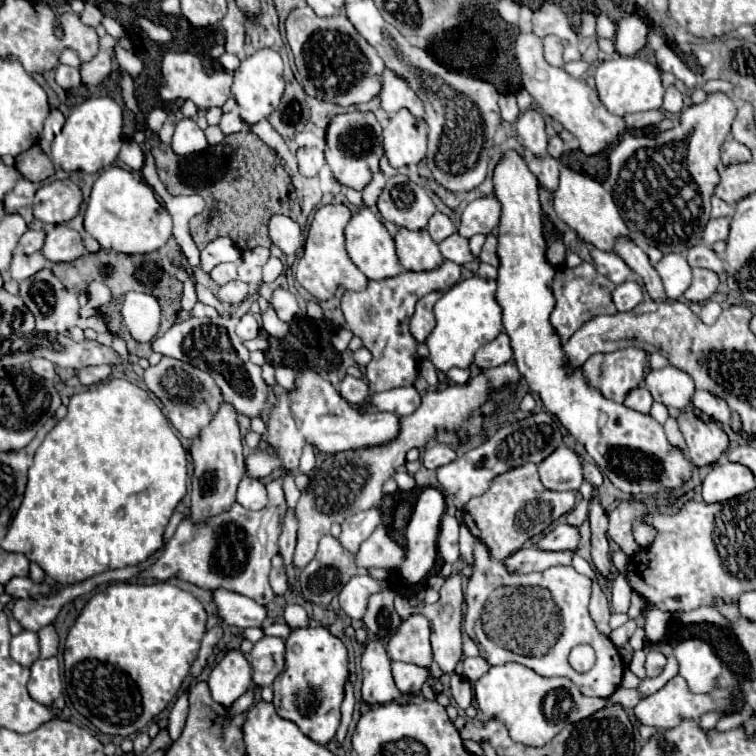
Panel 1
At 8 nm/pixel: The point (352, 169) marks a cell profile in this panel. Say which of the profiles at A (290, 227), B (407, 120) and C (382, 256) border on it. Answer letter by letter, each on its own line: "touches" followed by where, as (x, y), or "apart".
A: apart
B: touches (382, 140)
C: touches (371, 178)

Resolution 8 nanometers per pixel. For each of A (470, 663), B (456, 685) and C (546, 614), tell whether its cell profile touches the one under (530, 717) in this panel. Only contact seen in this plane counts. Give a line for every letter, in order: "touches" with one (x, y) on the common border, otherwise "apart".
A: touches (481, 676)
B: touches (472, 694)
C: touches (551, 676)

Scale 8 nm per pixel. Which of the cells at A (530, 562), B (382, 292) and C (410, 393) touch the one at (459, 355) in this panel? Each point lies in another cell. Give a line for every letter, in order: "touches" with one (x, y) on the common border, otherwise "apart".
A: apart
B: touches (452, 286)
C: apart

